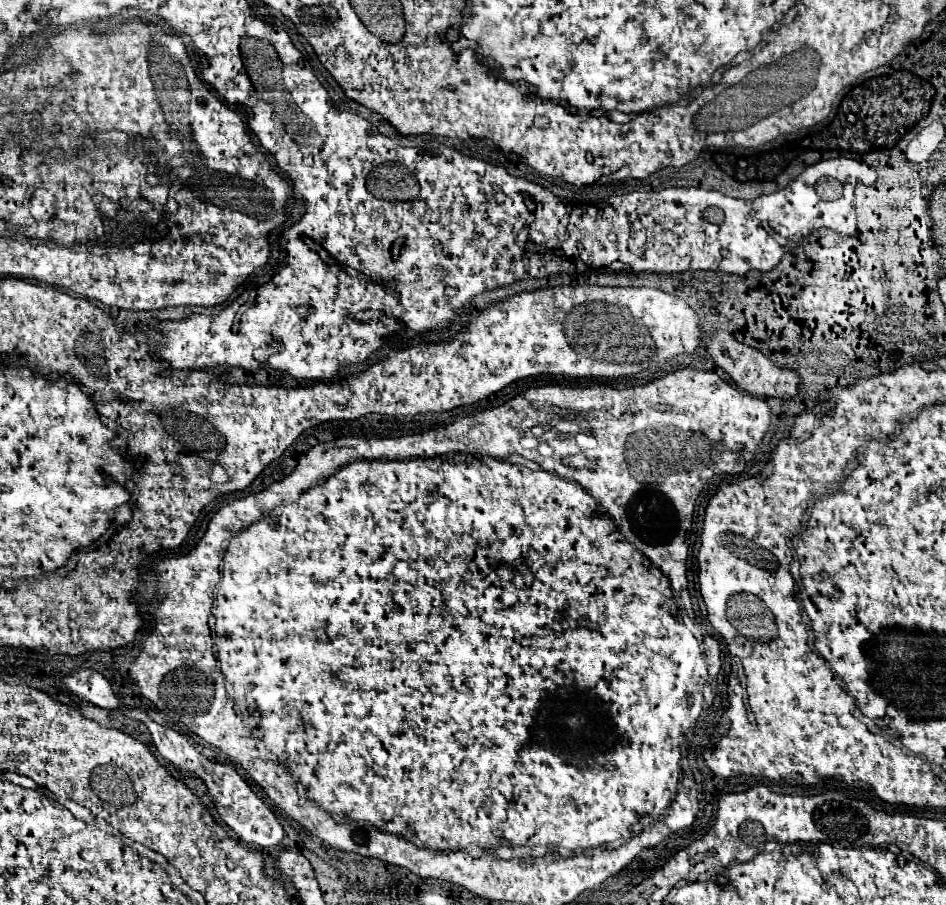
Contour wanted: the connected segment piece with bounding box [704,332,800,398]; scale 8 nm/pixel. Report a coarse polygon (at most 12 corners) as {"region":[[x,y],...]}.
{"region":[[728,332],[704,340],[714,364],[754,396],[796,396],[800,376]]}

